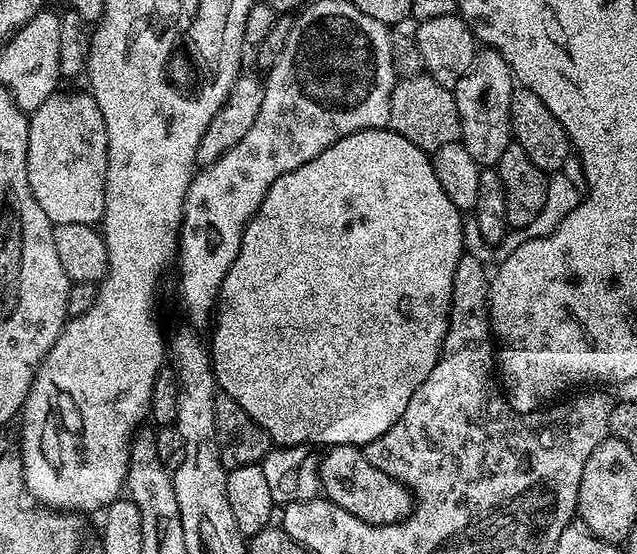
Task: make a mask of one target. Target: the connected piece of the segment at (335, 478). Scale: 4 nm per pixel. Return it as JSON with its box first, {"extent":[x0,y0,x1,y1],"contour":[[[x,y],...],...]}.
{"extent":[318,445,413,525],"contour":[[[337,445],[326,448],[327,456],[318,460],[319,482],[322,494],[331,503],[336,503],[345,513],[361,517],[369,525],[389,525],[406,519],[413,510],[413,496],[403,483],[398,483],[389,473],[381,473],[365,457],[363,447]]]}

